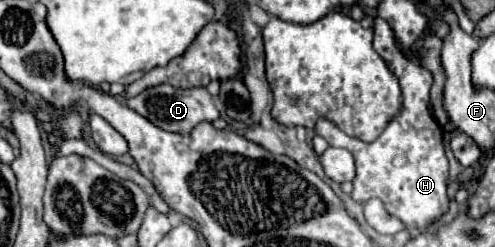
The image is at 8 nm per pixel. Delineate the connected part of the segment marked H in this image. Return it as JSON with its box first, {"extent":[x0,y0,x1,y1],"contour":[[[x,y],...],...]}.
{"extent":[315,17,449,229],"contour":[[[381,17],[375,19],[373,47],[399,77],[401,91],[403,91],[401,115],[395,117],[389,123],[389,127],[381,133],[381,137],[375,139],[373,143],[365,143],[365,141],[345,135],[327,119],[321,119],[315,125],[315,131],[331,147],[343,147],[353,153],[357,175],[353,179],[351,197],[355,201],[365,203],[367,199],[377,197],[385,203],[385,209],[393,217],[401,219],[409,229],[423,229],[433,219],[447,213],[449,209],[449,197],[447,197],[449,160],[441,143],[443,129],[439,127],[435,117],[429,113],[429,87],[431,87],[433,77],[427,69],[423,69],[415,61],[407,61],[403,57],[403,53],[397,49],[395,35],[389,23]]]}

